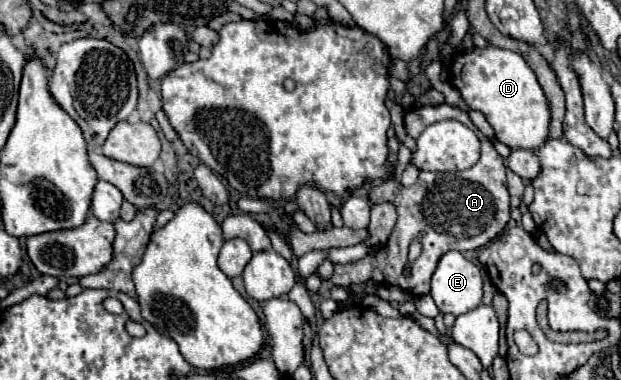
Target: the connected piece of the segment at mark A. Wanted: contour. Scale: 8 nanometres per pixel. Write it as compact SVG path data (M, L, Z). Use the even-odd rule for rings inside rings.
M445 103L439 107L411 109L411 111L405 111L405 131L411 137L419 137L423 129L427 129L435 121L445 121L445 119L457 119L477 133L481 141L481 159L471 169L461 171L461 173L423 173L421 171L419 179L409 189L399 187L395 179L387 179L379 187L373 187L369 193L373 203L383 203L385 191L397 191L391 197L399 213L393 233L389 235L389 241L385 243L385 247L377 249L363 261L357 261L351 265L335 265L331 283L347 287L347 285L365 283L373 279L377 283L397 285L411 295L413 293L425 295L429 293L429 283L431 283L433 271L437 269L437 261L441 259L441 255L445 255L445 251L461 251L461 253L475 251L479 247L485 247L505 229L509 221L509 191L505 183L505 165L503 165L501 155L495 151L493 143L473 125L467 113ZM419 233L425 233L421 257L415 263L411 263L409 273L405 273L407 247L411 239Z

